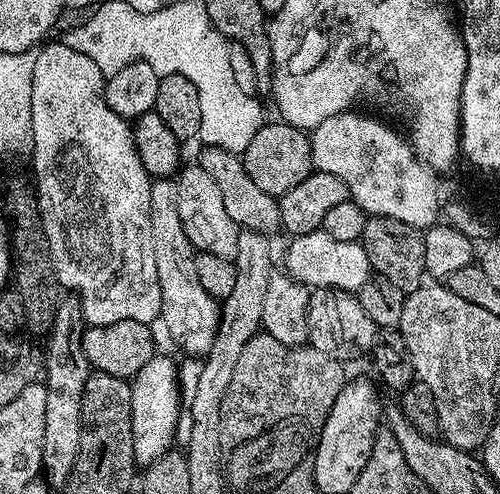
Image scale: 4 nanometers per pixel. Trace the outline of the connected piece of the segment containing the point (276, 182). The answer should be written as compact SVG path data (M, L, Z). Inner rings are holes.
M281 121L263 122L262 127L248 141L248 147L240 158L252 182L264 189L264 193L275 197L288 193L288 189L296 189L300 181L307 179L316 170L309 134L301 127L293 127Z

